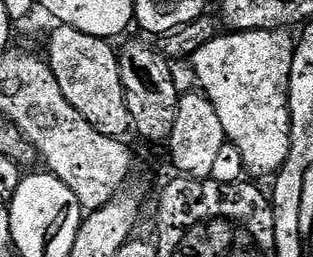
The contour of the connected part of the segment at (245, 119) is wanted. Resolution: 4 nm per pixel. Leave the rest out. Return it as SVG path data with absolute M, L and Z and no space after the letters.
M255 29L245 33L225 32L210 43L206 43L190 58L190 65L196 72L199 88L214 103L218 120L222 122L225 138L236 148L240 161L252 173L275 174L290 155L292 138L292 116L288 110L288 88L292 74L292 60L296 54L296 41L286 29Z

